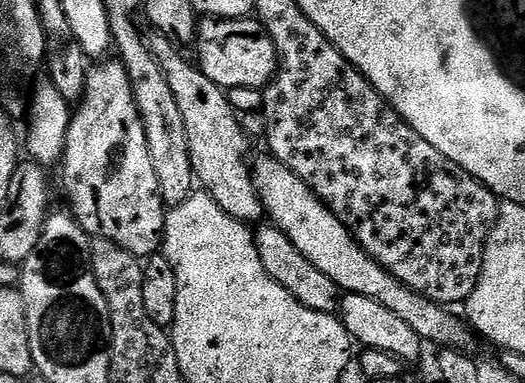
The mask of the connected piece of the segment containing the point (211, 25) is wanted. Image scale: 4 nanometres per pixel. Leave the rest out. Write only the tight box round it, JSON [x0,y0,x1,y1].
[195,18,279,89]

